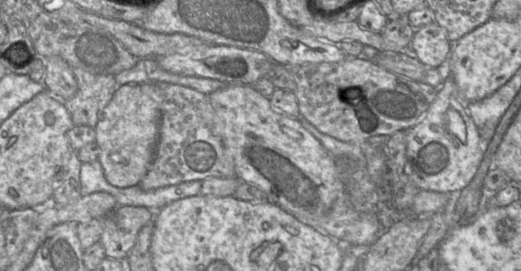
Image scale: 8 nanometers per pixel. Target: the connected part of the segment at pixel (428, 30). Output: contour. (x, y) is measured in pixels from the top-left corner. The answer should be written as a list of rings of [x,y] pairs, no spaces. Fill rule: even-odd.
[[[432,22],[415,31],[409,51],[426,67],[437,68],[449,58],[452,46],[445,31]]]

